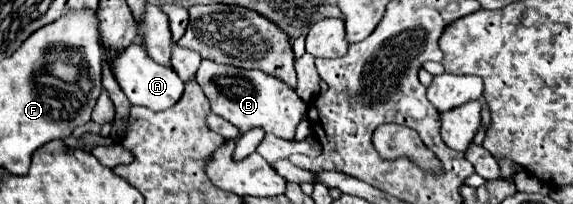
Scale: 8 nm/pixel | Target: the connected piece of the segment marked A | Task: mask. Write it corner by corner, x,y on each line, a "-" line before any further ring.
99,41
99,47
101,47
101,57
103,61
111,67
121,91
127,95
127,99
131,101
131,105
145,105
153,111
161,111
161,109
169,109
173,107
173,103
177,103
177,99
181,97
183,93
183,81
179,79
177,71
169,65
159,65
155,63
143,45
137,45
137,43
131,43
129,47
121,49
121,51
113,51
109,47
105,47
101,41

